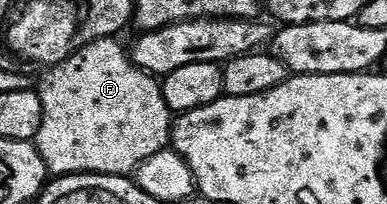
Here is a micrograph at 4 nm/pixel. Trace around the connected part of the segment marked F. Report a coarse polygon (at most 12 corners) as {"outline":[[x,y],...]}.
{"outline":[[118,38],[38,80],[52,176],[126,175],[173,113]]}

